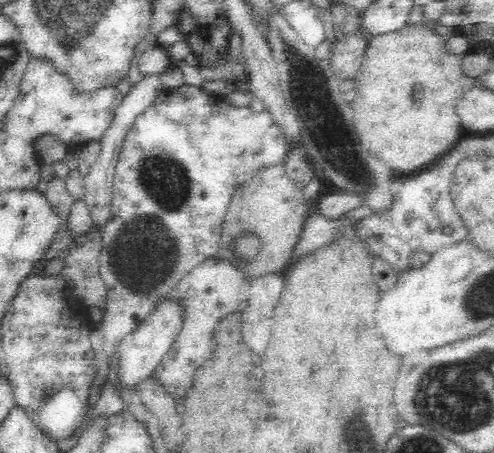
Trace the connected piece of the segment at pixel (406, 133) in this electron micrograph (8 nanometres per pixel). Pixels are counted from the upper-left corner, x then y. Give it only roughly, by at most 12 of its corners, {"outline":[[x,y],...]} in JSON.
{"outline":[[428,26],[373,36],[362,150],[416,174],[461,136],[461,57]]}

